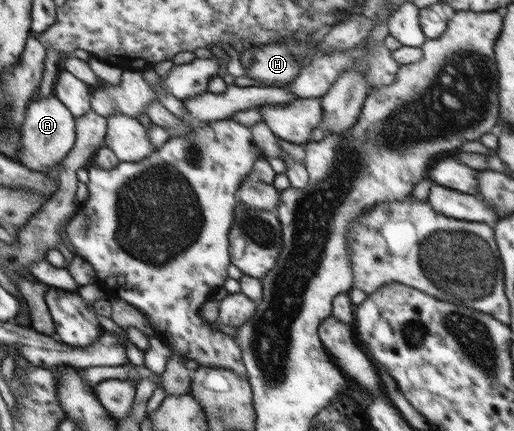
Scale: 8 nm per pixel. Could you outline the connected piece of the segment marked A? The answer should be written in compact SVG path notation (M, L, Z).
M53 94L38 99L27 110L27 119L23 124L23 143L17 152L18 163L32 171L44 173L50 167L67 159L74 150L76 138L78 138L78 120L68 108Z

